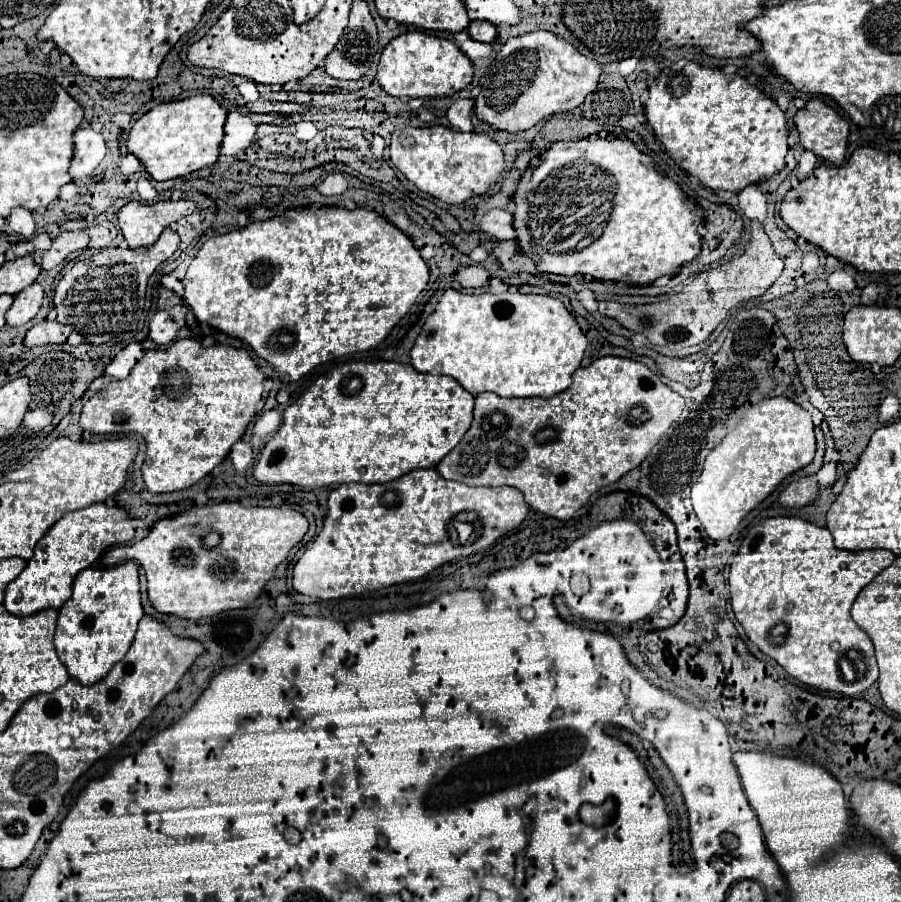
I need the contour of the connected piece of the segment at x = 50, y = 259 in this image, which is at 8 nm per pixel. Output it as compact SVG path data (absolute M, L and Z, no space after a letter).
M66 231L52 241L52 247L48 251L36 251L32 257L42 269L48 271L60 265L70 253L86 247L88 247L88 235L84 231Z

